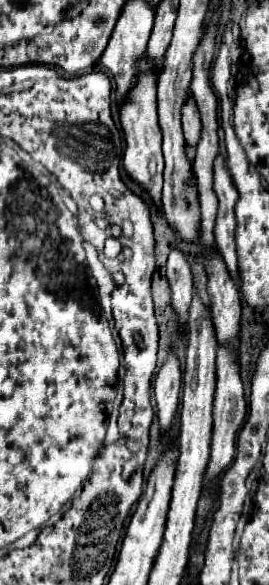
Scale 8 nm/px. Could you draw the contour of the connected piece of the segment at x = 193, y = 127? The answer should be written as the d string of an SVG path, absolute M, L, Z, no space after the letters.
M194 97L186 99L186 107L182 107L182 127L184 127L186 143L196 145L198 137L200 137L200 115L198 115Z

